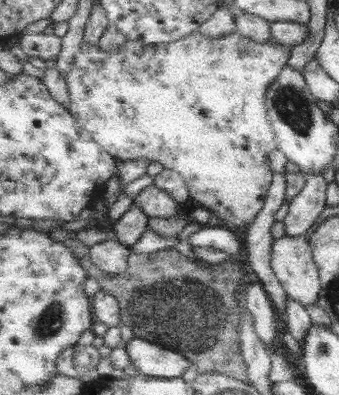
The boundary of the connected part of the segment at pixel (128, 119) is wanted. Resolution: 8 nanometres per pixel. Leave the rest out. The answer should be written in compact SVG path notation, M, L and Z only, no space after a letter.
M237 30L233 34L227 34L221 38L209 38L197 31L181 38L180 41L177 40L162 45L145 44L141 41L127 39L127 42L119 50L112 53L106 53L99 43L83 40L80 52L74 56L74 62L65 76L69 97L71 97L69 111L71 111L77 123L93 135L93 139L105 151L109 151L109 154L112 154L117 161L143 161L145 159L145 161L161 163L165 169L173 169L179 172L189 187L190 198L212 211L219 219L225 220L231 231L246 233L248 227L256 220L256 216L264 209L265 199L268 196L269 189L272 188L275 176L272 168L269 168L269 155L278 149L278 144L276 134L273 132L272 122L269 122L265 99L267 99L270 86L276 82L281 72L283 72L284 66L288 64L293 47L295 46L273 42L257 42L251 38L245 38Z

